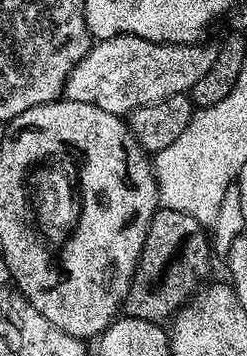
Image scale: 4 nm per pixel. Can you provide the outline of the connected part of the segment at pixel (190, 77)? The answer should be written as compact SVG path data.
M117 34L114 38L95 41L80 64L72 68L66 81L65 97L71 102L96 104L104 112L119 116L168 96L186 94L208 73L219 47L207 44L153 42L135 34Z

